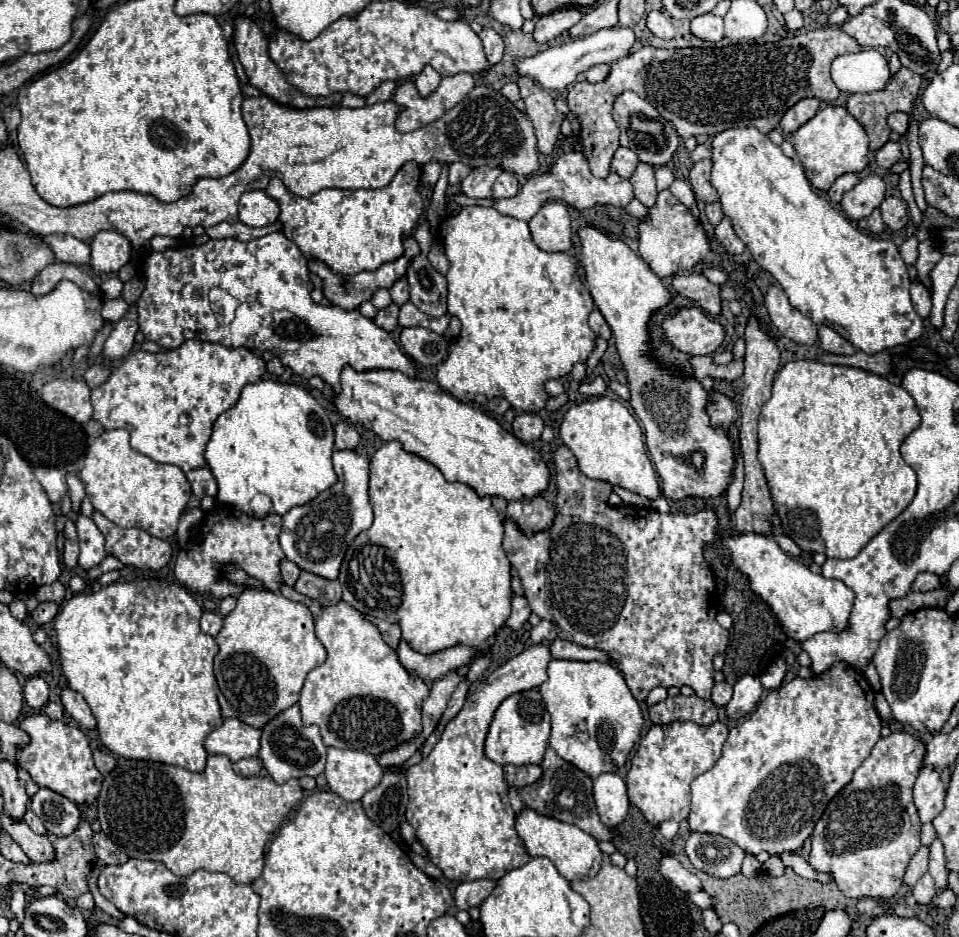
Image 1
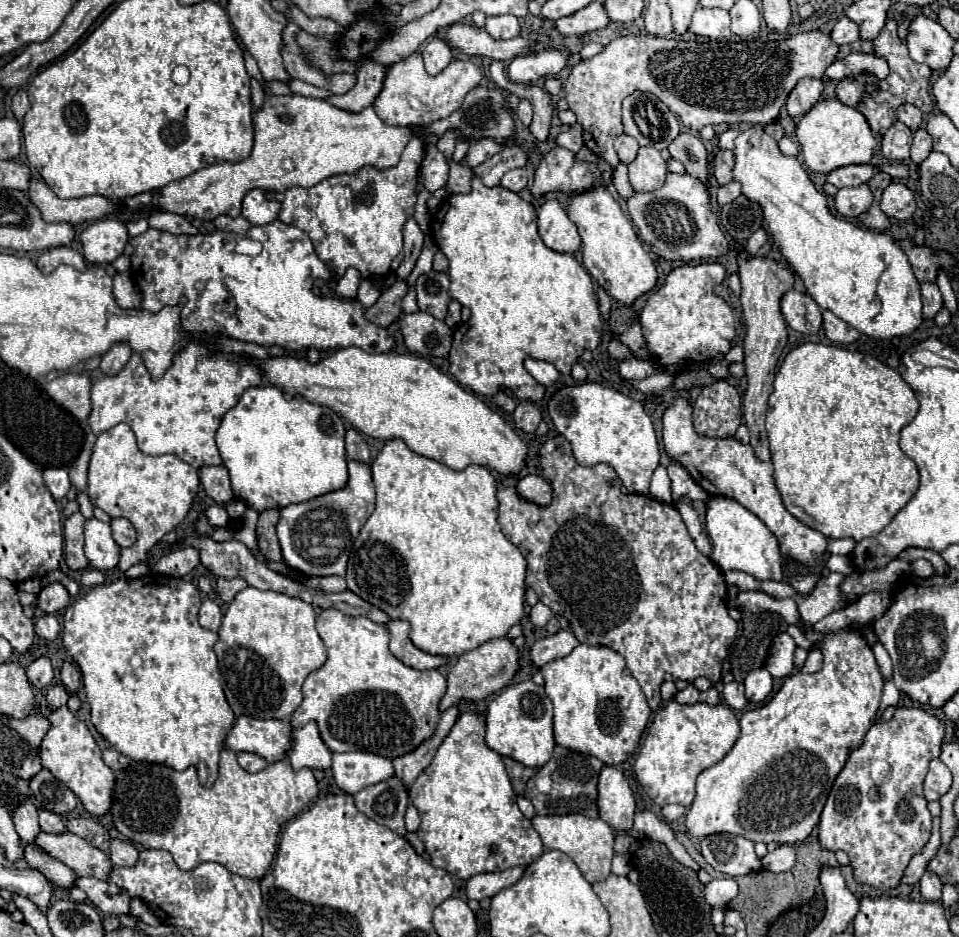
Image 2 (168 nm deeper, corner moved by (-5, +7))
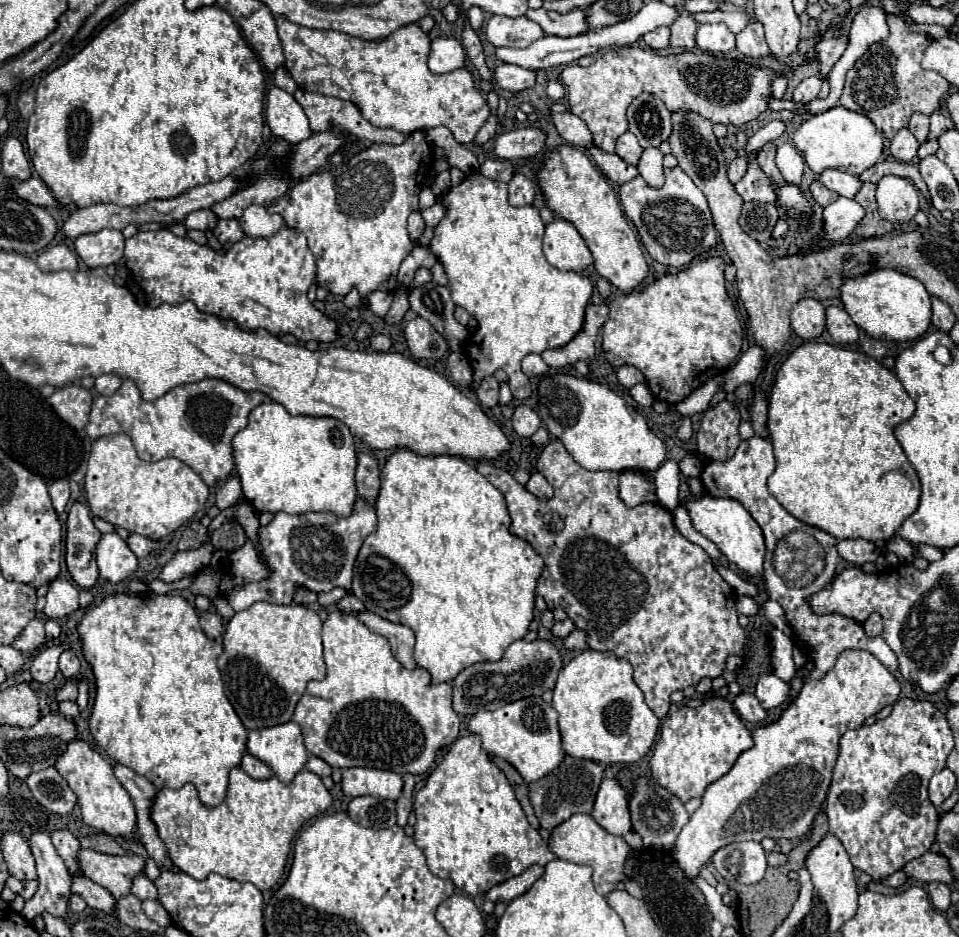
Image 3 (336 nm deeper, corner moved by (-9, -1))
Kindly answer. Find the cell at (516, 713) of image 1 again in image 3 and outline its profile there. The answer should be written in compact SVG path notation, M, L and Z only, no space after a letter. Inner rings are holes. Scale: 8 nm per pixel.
M526 697L514 703L508 703L496 711L478 711L468 729L482 737L482 749L490 755L506 759L514 765L526 783L542 779L546 773L556 769L564 757L560 743L560 731L556 721L556 711L542 697Z

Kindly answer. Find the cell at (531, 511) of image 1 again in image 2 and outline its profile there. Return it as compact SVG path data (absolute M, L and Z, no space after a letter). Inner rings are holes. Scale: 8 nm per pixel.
M526 475L516 483L516 489L522 499L538 503L538 505L548 505L552 501L552 487L550 483L540 477L540 475Z

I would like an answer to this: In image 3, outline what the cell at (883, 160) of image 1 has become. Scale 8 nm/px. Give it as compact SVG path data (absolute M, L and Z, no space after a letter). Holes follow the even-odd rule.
M900 129L900 131L896 133L896 137L890 141L890 155L892 155L896 161L910 163L910 161L916 157L918 147L920 147L920 143L916 141L916 137L914 137L908 129Z

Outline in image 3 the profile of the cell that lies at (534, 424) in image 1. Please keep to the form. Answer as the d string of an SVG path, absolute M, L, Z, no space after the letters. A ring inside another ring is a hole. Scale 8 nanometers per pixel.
M518 405L512 415L512 427L520 437L532 437L538 431L540 423L542 421L540 421L538 413L526 405Z

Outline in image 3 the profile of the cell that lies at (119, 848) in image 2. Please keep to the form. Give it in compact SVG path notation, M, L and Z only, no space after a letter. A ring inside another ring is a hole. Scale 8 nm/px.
M136 875L134 883L132 883L132 893L144 901L144 899L156 899L156 889L154 889L154 883L144 877L144 875Z

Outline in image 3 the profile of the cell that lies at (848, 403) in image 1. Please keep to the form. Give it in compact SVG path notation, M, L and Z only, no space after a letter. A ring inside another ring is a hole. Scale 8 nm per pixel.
M808 341L808 343L800 345L796 351L792 351L792 355L784 361L784 365L780 367L780 371L776 373L776 383L774 383L772 391L770 391L768 431L770 431L770 441L774 445L774 457L776 457L776 471L768 479L770 493L798 521L808 523L812 527L818 527L818 529L834 535L836 539L866 539L866 541L872 541L872 543L874 541L890 539L894 535L894 531L902 525L902 521L916 511L918 501L920 501L920 481L916 477L916 471L910 465L910 461L906 459L906 455L904 455L898 439L894 437L896 425L908 421L914 415L914 411L916 411L916 403L904 391L902 383L896 379L896 375L892 371L888 371L886 367L882 367L876 359L866 357L866 355L862 355L858 351L842 349L842 347L828 345L828 343Z

